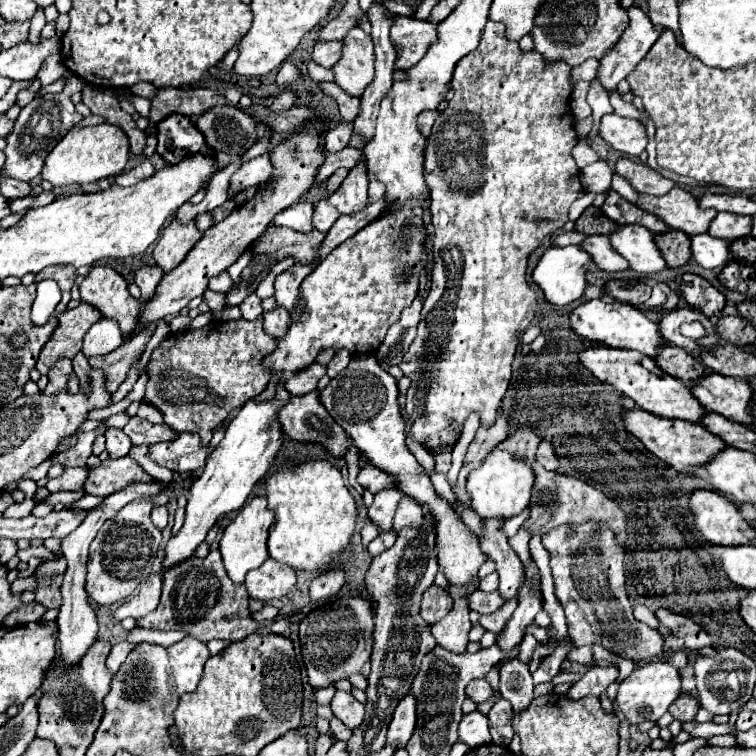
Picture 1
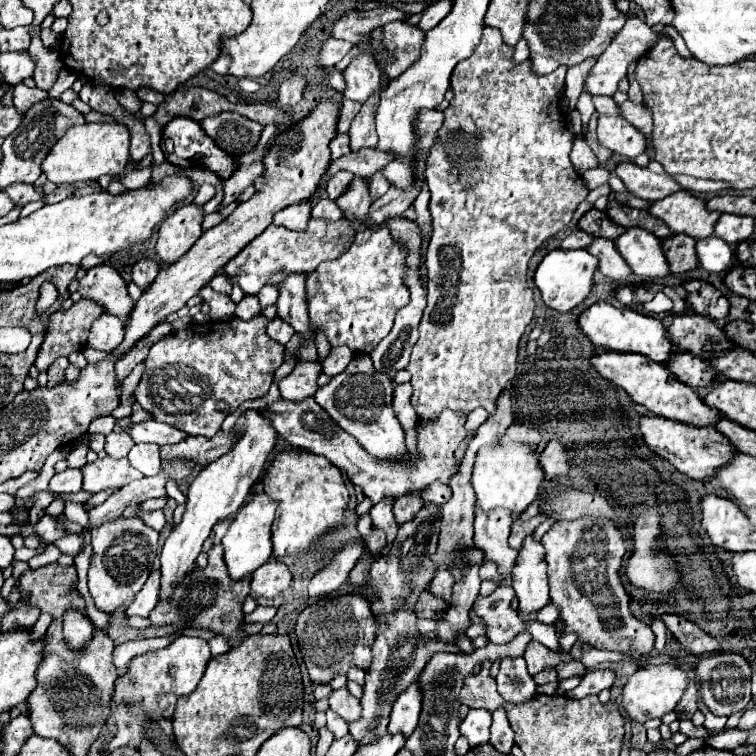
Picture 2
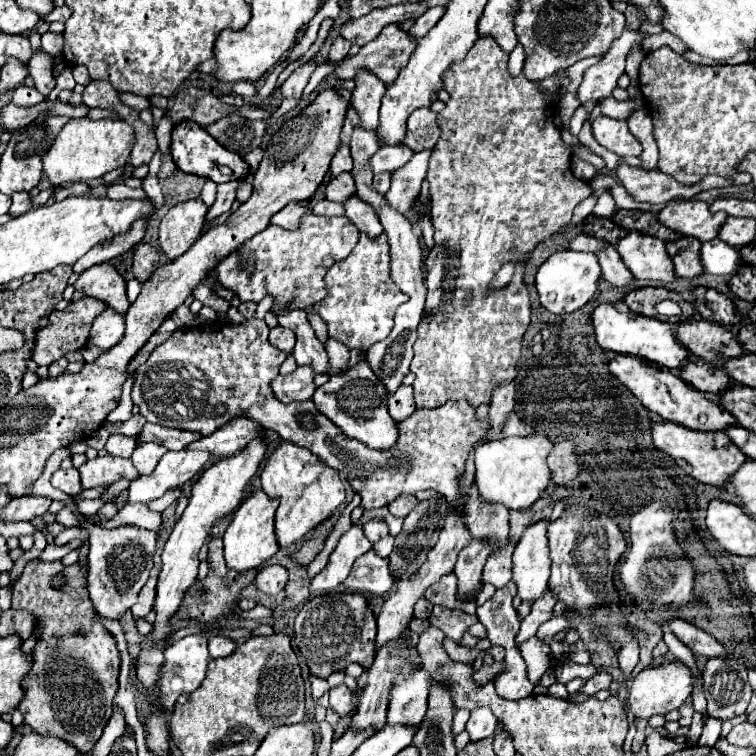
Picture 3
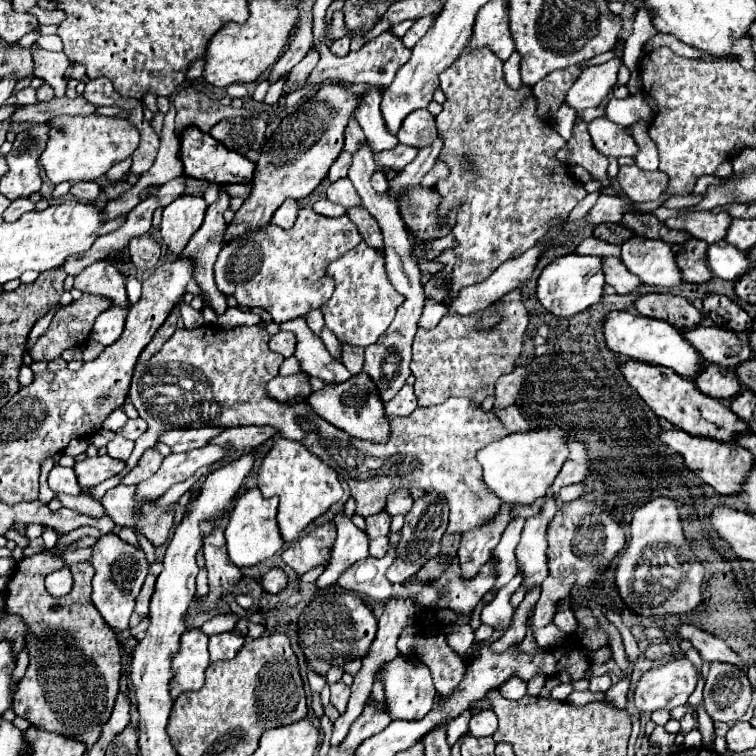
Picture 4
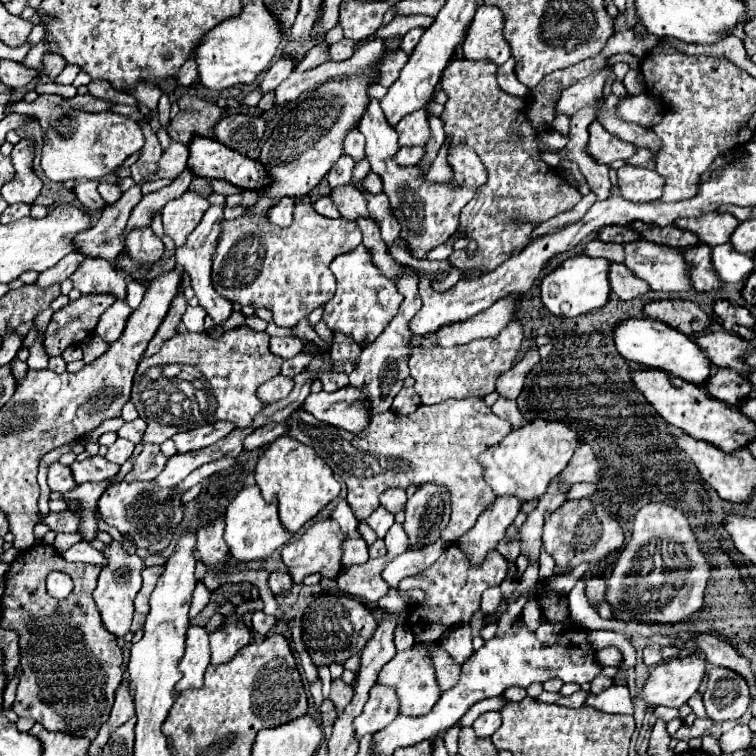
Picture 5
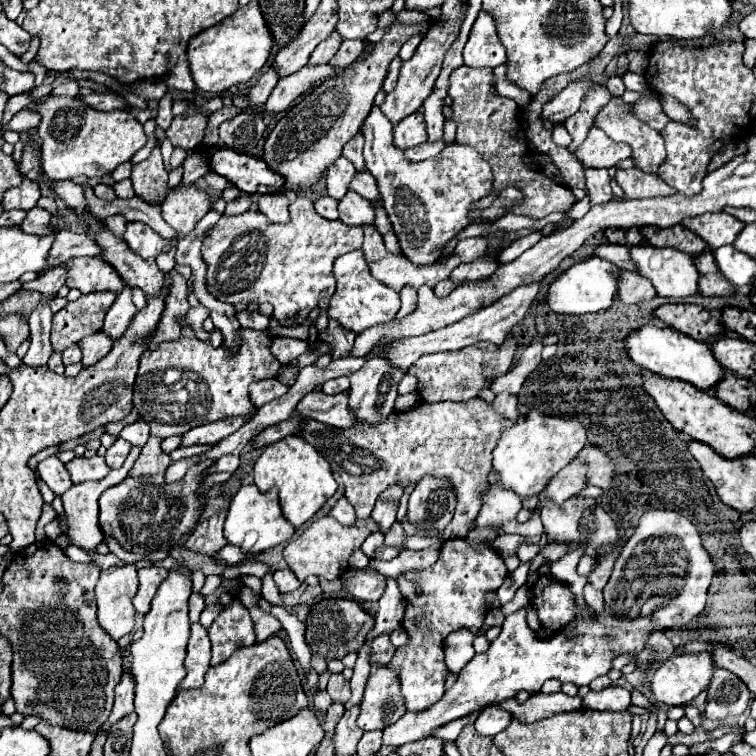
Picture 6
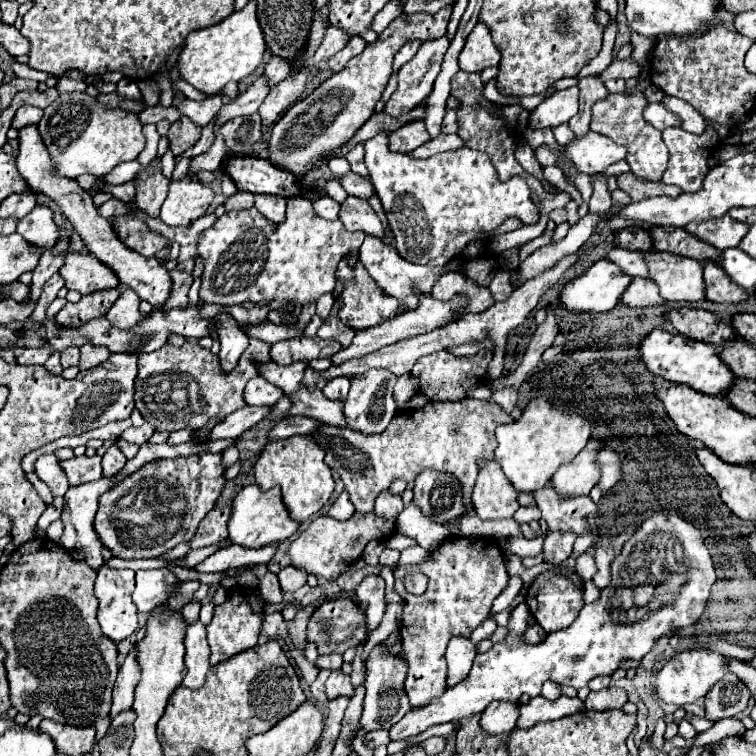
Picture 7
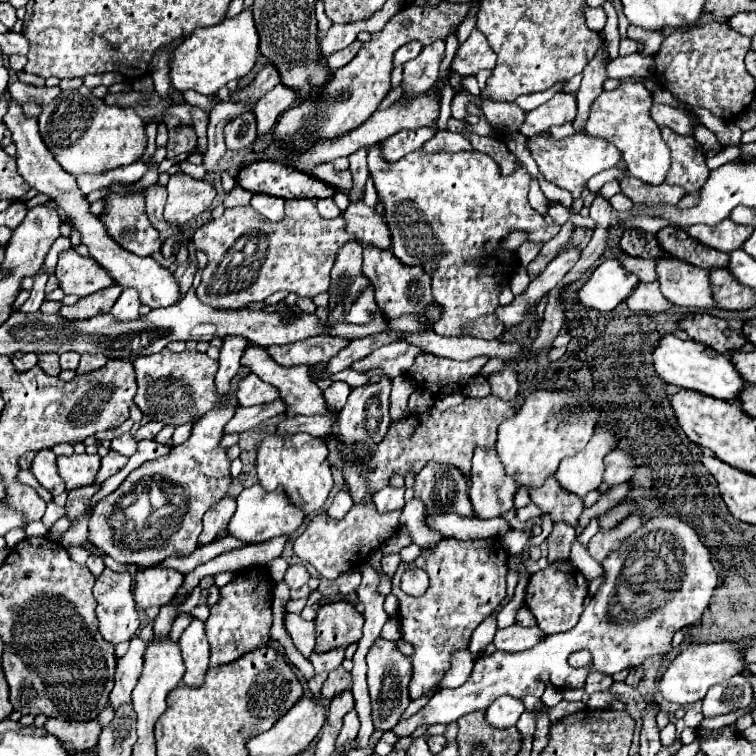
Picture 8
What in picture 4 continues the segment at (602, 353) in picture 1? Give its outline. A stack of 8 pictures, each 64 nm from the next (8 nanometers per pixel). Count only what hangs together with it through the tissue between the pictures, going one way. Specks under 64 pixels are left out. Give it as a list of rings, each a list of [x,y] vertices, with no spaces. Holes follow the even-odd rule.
[[[626,360],[618,366],[618,370],[656,416],[666,418],[676,428],[682,428],[692,436],[706,436],[706,438],[712,436],[716,440],[730,442],[738,432],[748,432],[748,426],[728,406],[724,406],[724,402],[702,394],[696,388],[696,384],[692,384],[692,380],[676,376],[676,372],[672,372],[670,368],[644,364],[640,360]]]

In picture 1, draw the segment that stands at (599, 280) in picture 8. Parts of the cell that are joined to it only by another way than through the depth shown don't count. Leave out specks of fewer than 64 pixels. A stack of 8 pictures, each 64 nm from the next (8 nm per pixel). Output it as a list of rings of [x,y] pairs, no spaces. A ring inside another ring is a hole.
[[[550,246],[540,256],[532,280],[544,290],[548,302],[566,306],[584,294],[590,262],[592,258],[580,246]]]

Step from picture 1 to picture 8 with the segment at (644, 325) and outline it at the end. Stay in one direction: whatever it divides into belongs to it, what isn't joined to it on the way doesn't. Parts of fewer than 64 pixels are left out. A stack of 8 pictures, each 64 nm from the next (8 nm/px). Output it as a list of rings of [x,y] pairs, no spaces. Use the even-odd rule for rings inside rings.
[[[664,334],[658,342],[658,346],[652,352],[654,358],[654,370],[656,374],[668,382],[674,384],[678,388],[686,388],[686,390],[694,390],[712,398],[720,398],[720,400],[734,400],[738,398],[740,390],[744,388],[744,380],[738,374],[738,370],[734,368],[734,364],[730,362],[730,354],[720,354],[712,348],[708,348],[706,344],[700,344],[696,340],[682,340],[674,334]]]

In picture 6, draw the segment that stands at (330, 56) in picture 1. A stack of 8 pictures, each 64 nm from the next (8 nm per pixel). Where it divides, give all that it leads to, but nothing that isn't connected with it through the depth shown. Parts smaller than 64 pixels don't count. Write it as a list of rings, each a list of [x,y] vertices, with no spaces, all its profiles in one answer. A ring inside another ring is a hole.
[[[342,40],[340,48],[334,54],[334,58],[330,60],[330,64],[336,66],[336,68],[346,68],[346,66],[350,66],[360,56],[362,48],[364,48],[362,40]]]

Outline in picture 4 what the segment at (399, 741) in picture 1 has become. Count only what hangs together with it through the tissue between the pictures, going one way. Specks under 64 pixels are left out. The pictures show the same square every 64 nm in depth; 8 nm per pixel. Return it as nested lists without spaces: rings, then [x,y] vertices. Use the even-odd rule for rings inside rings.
[[[404,656],[394,658],[384,668],[382,680],[386,688],[386,708],[392,720],[420,720],[432,710],[436,688],[432,684],[430,670],[420,660],[410,660]]]

